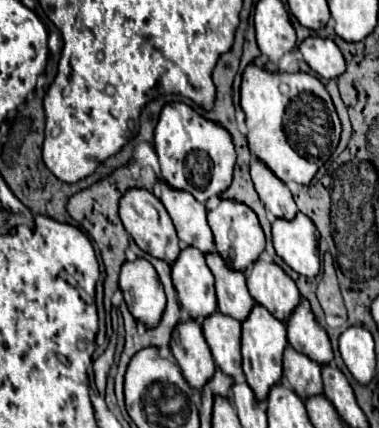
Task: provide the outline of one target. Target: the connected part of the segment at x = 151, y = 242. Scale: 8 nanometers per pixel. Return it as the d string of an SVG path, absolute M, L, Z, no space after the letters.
M142 187L126 189L126 193L120 197L120 219L122 219L122 225L126 227L126 231L132 235L132 239L136 241L136 245L142 251L150 253L152 257L164 259L168 263L176 261L176 257L180 253L180 239L174 231L172 219L166 213L164 205L148 189L142 189Z

